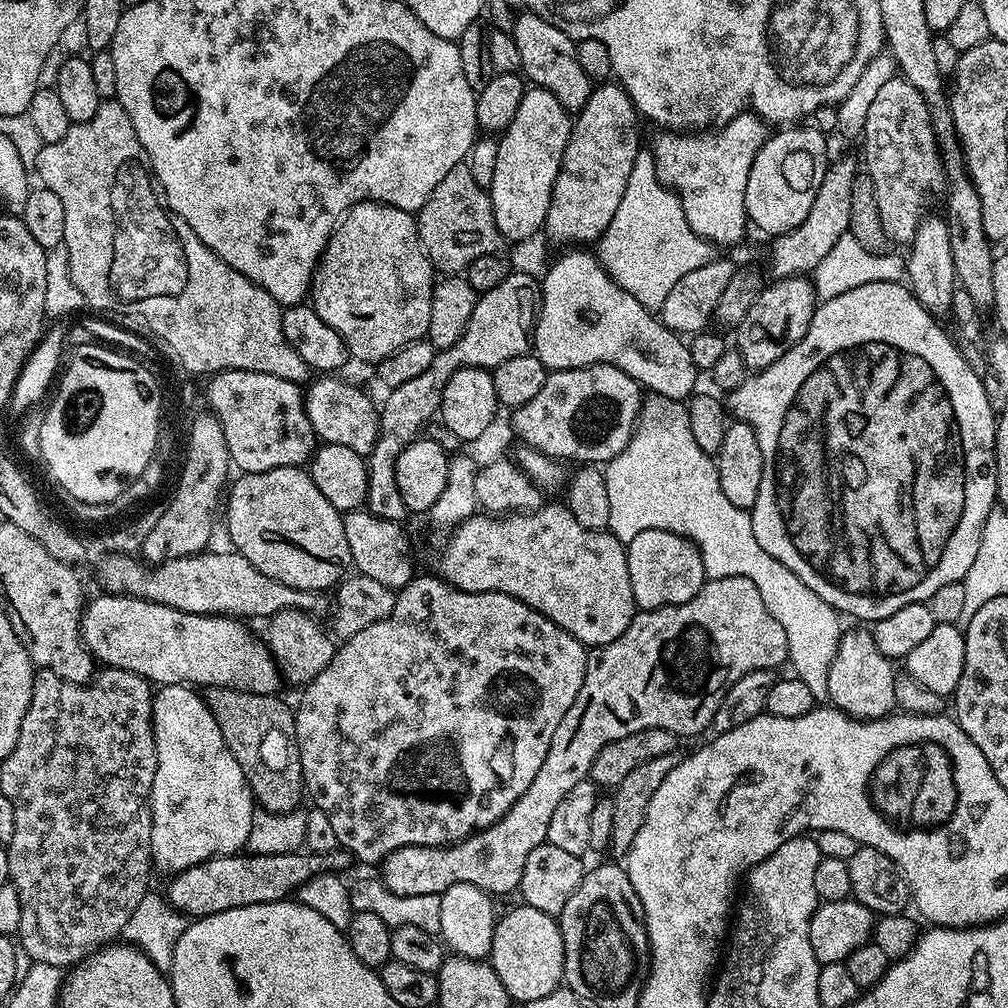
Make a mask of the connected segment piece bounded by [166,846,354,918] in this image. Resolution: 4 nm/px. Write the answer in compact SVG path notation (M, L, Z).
M332 846L329 852L304 852L297 850L286 854L237 854L215 856L201 864L175 873L168 884L166 899L177 912L188 918L210 914L222 914L222 910L234 910L238 906L254 906L291 897L312 876L323 872L344 874L354 857L347 849Z

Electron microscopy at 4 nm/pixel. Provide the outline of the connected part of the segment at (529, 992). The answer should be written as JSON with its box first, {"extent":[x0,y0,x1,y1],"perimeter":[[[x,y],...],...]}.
{"extent":[490,902,564,1005],"perimeter":[[[523,902],[517,903],[517,908],[512,908],[508,913],[501,915],[496,922],[496,929],[494,930],[493,946],[490,953],[490,963],[492,969],[498,974],[498,978],[502,982],[502,986],[506,986],[509,996],[513,1001],[519,1002],[521,1005],[530,1002],[534,998],[546,998],[546,994],[550,994],[555,988],[561,987],[564,978],[564,943],[562,942],[562,934],[560,933],[560,926],[557,917],[546,914],[542,910],[534,910],[534,906],[525,904]]]}

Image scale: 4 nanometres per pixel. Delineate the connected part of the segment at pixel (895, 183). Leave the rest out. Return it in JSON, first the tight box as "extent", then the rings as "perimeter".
{"extent":[862,78,946,245],"perimeter":[[[893,78],[878,90],[874,102],[870,106],[870,114],[866,114],[866,126],[862,137],[864,143],[864,164],[866,174],[874,182],[874,194],[878,198],[878,214],[882,214],[882,230],[886,230],[889,241],[893,245],[911,244],[925,215],[924,199],[935,184],[943,185],[946,180],[944,165],[940,159],[940,149],[936,143],[936,135],[932,122],[928,118],[928,107],[918,90],[910,86],[903,78]]]}

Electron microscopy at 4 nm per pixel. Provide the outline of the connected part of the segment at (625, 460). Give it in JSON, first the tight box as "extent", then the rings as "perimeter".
{"extent":[603,395,841,701],"perimeter":[[[649,395],[640,405],[640,419],[622,454],[603,465],[606,495],[610,498],[610,522],[607,531],[625,542],[642,530],[657,528],[687,536],[700,551],[705,577],[720,580],[724,576],[750,578],[766,602],[766,610],[778,618],[786,630],[787,663],[792,664],[795,679],[806,682],[813,701],[828,700],[830,662],[840,645],[841,613],[818,598],[794,570],[786,570],[778,558],[766,554],[754,538],[749,509],[734,506],[722,494],[715,459],[694,442],[690,418],[678,400]]]}

